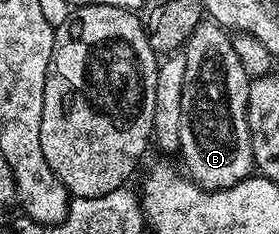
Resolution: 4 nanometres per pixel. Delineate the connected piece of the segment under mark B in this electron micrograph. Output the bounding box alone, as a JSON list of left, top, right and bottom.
[178,24,255,190]

